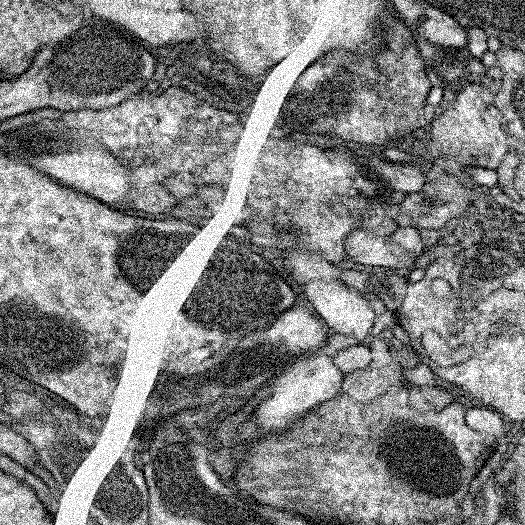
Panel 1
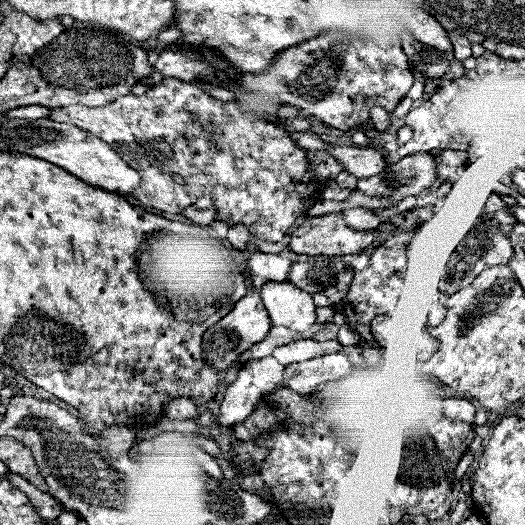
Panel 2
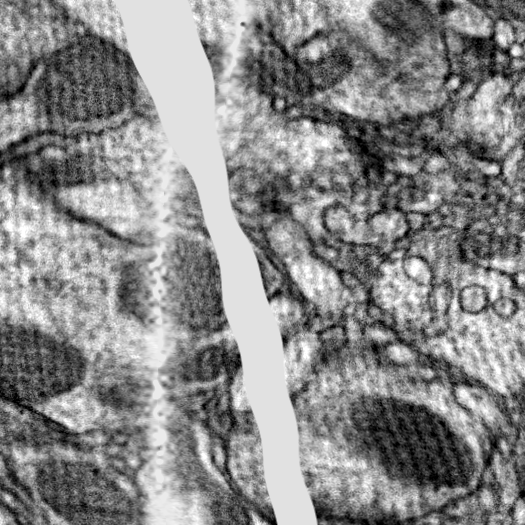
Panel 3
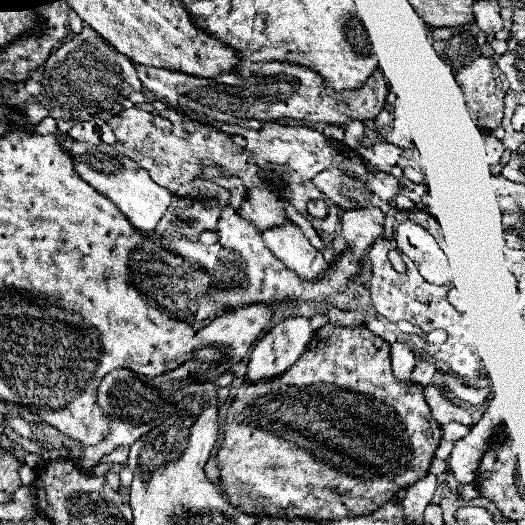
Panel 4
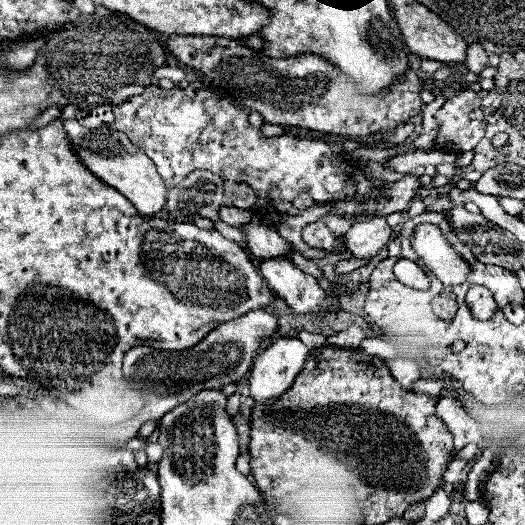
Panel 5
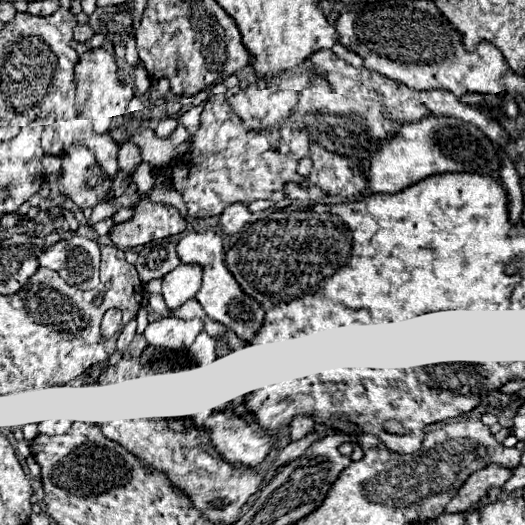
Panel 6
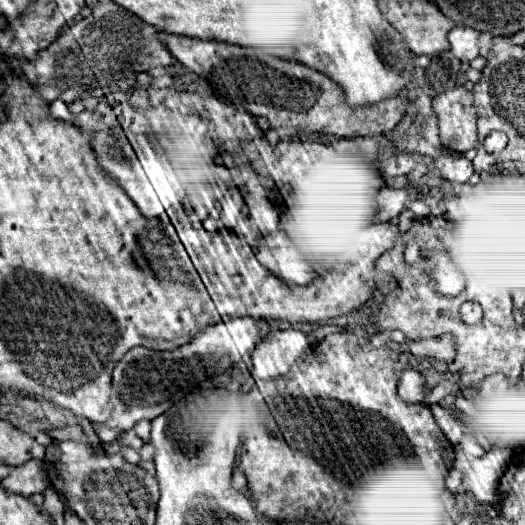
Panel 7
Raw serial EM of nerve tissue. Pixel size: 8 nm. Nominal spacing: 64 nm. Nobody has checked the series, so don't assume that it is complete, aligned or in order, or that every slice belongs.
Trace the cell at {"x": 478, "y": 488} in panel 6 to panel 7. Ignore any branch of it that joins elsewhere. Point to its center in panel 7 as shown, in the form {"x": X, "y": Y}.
{"x": 2, "y": 442}

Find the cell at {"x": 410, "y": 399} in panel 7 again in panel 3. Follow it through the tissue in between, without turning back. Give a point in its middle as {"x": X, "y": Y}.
{"x": 400, "y": 352}

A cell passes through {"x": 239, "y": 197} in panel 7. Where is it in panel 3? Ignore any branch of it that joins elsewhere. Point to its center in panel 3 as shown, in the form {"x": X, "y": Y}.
{"x": 251, "y": 206}

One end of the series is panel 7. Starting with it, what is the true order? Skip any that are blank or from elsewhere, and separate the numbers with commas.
7, 4, 5, 3, 1, 2, 6

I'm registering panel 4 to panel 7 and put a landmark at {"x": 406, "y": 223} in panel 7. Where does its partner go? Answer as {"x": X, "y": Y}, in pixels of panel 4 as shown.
{"x": 394, "y": 212}

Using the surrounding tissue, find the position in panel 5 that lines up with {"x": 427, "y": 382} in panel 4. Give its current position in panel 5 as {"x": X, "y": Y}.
{"x": 439, "y": 396}

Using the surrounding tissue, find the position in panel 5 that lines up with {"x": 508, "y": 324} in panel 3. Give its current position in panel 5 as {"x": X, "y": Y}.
{"x": 518, "y": 333}

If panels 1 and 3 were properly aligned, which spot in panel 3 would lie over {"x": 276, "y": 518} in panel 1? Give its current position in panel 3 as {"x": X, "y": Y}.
{"x": 247, "y": 507}

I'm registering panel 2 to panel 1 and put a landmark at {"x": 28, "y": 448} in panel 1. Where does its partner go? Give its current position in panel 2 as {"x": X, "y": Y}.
{"x": 23, "y": 453}

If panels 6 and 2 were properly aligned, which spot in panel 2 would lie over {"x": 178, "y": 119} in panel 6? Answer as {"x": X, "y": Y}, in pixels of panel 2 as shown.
{"x": 311, "y": 142}

